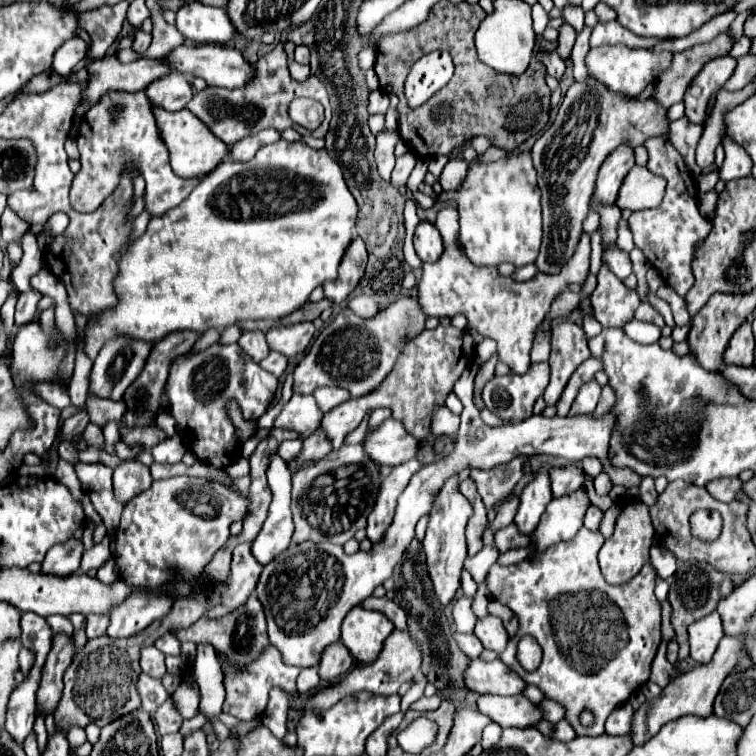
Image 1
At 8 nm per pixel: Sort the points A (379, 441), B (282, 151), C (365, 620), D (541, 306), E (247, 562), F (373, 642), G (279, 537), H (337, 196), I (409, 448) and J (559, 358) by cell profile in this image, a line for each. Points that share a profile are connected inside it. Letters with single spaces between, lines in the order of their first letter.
A I
B H
C F
D
E
G
J

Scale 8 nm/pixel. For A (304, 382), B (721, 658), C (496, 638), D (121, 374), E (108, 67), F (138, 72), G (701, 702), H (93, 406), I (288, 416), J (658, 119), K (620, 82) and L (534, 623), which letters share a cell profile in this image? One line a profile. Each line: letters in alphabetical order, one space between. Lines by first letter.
A
B G
C
D
E F
H
I
J
K
L

